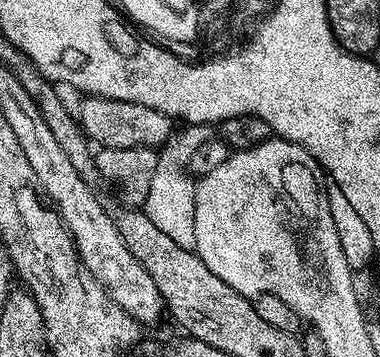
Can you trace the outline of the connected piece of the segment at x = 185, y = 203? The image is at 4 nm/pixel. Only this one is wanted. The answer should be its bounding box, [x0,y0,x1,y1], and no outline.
[142,124,216,247]

